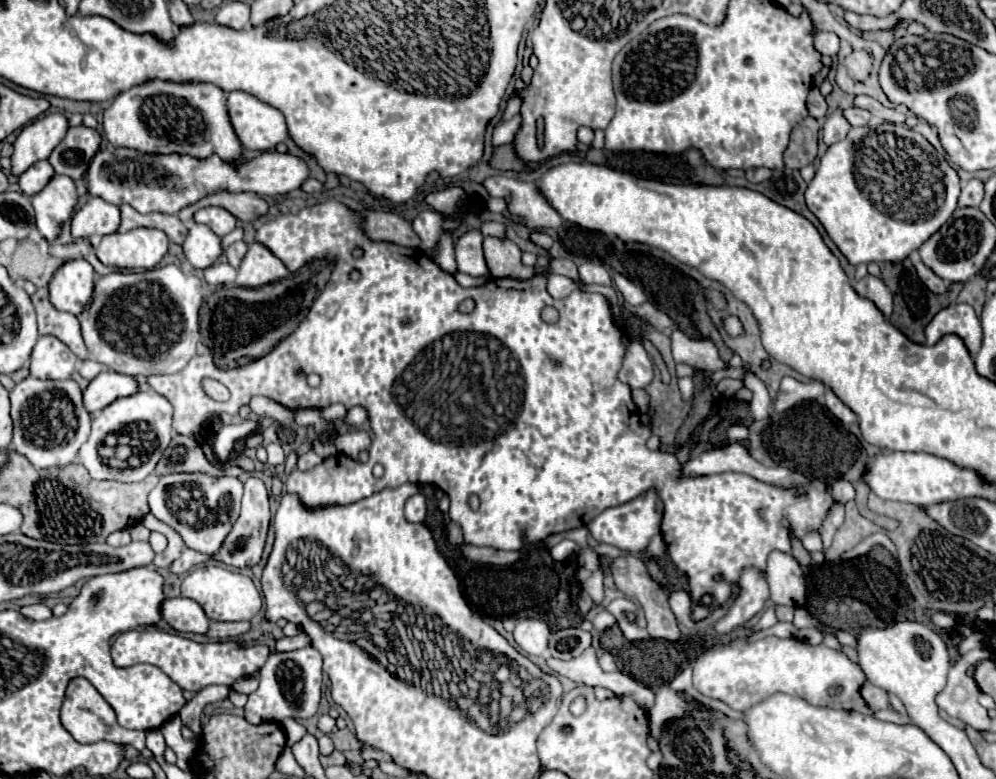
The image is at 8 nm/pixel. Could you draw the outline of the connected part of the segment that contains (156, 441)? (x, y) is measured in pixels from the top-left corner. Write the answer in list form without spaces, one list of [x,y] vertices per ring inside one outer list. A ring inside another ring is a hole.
[[[139,391],[131,397],[121,397],[119,401],[113,401],[93,419],[91,435],[87,443],[79,449],[83,465],[95,479],[113,479],[123,483],[143,481],[147,475],[153,473],[159,457],[163,455],[173,437],[171,419],[173,419],[171,403],[155,391],[149,393]],[[109,435],[115,437],[113,443],[107,439]]]

